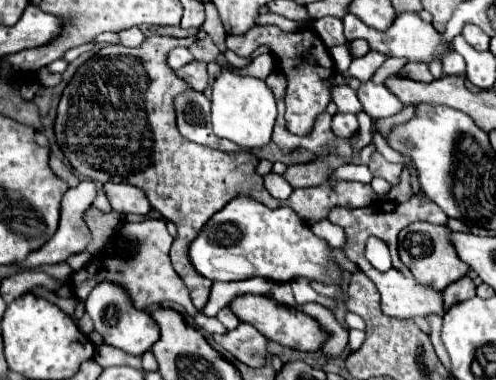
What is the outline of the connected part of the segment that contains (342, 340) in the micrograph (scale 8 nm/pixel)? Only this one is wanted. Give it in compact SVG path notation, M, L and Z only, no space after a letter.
M313 302L301 305L298 309L315 319L327 333L323 343L323 353L333 357L341 355L348 344L349 331L339 324L333 313L321 304Z

